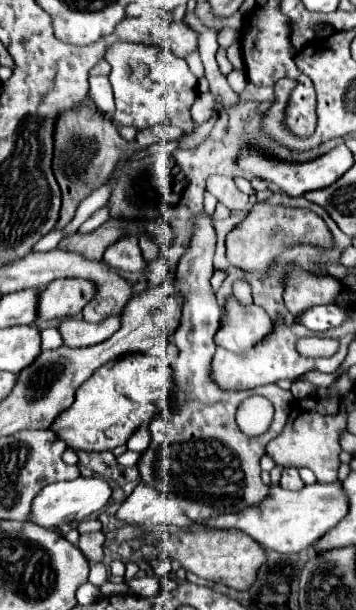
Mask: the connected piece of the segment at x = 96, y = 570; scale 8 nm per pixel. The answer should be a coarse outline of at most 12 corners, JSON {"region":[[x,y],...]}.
{"region":[[90,562],[90,582],[104,584],[106,566],[102,562]]}

